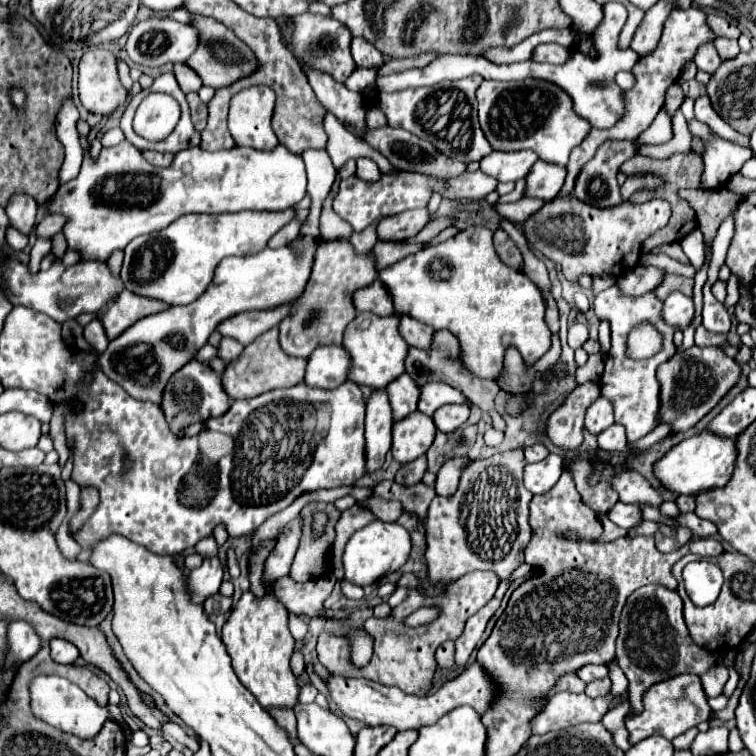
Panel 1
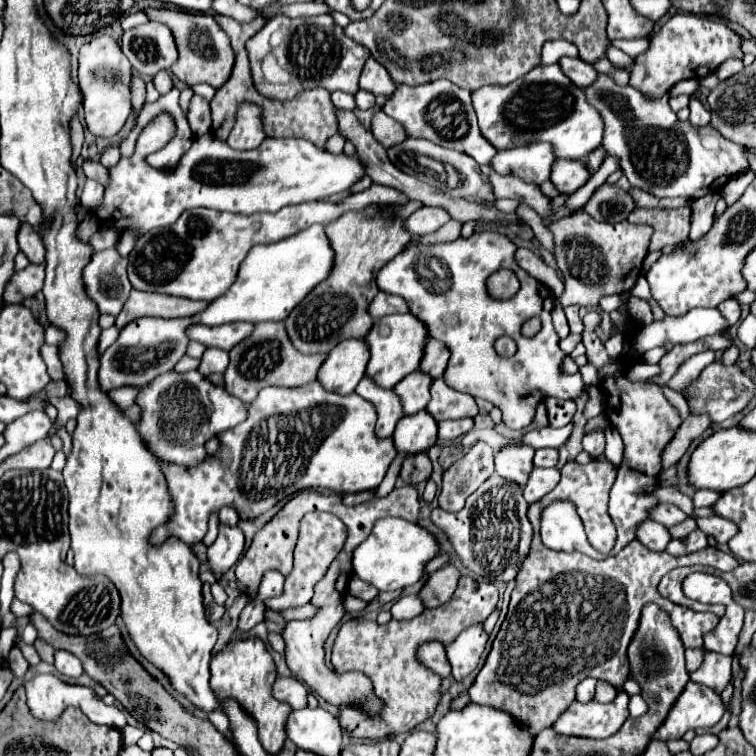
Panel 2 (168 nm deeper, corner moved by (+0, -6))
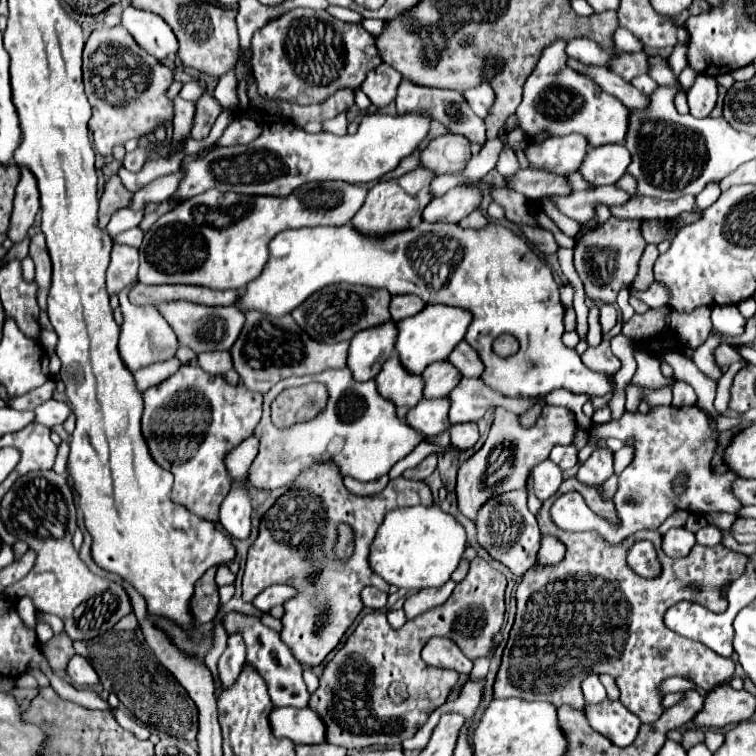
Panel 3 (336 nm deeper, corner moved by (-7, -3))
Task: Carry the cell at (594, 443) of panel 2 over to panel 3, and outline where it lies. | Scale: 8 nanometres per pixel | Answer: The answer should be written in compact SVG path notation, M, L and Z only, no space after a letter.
M597 449L577 471L577 479L583 485L601 487L607 477L613 475L613 453L609 449Z

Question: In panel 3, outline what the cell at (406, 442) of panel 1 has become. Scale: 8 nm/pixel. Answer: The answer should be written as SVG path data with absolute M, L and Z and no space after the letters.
M449 397L421 399L419 405L407 413L407 423L425 435L439 435L449 427L449 405Z

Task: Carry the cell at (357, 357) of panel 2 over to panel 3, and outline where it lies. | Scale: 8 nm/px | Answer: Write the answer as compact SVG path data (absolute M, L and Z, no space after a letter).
M393 319L355 333L347 359L347 367L353 371L353 377L357 381L373 379L381 371L381 365L393 355L395 339L397 323Z

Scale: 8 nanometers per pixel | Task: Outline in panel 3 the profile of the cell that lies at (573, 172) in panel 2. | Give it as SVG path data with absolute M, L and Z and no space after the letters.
M607 143L587 151L581 173L593 185L611 185L627 171L629 163L631 153L623 143Z

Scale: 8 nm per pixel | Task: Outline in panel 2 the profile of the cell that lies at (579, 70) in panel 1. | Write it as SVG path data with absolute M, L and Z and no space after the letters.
M598 74L598 78L582 88L588 104L592 104L602 120L604 120L604 142L602 146L608 148L608 154L620 156L620 168L624 170L626 178L634 188L642 188L658 198L664 196L684 196L690 200L698 200L706 194L714 194L734 178L740 170L748 166L744 148L740 144L730 142L728 138L720 136L712 126L708 128L694 128L690 122L680 122L676 114L668 106L668 96L660 100L646 100L638 90L632 86L618 86L610 74Z

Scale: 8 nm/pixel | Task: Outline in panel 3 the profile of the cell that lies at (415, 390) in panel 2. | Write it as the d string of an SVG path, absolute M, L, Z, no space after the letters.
M437 361L431 363L425 371L425 397L447 397L455 385L461 381L461 373L451 361Z

